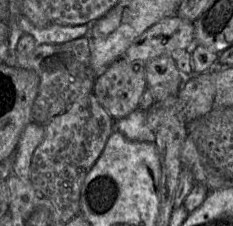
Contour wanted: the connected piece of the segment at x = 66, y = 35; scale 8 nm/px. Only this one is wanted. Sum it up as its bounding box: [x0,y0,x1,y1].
[18,16,89,45]

